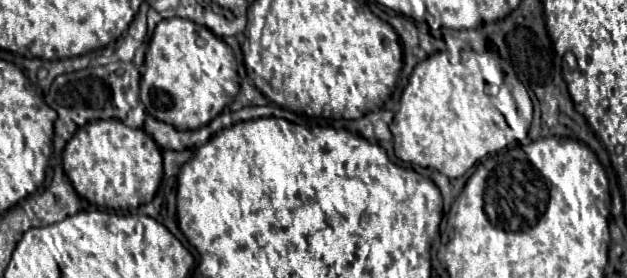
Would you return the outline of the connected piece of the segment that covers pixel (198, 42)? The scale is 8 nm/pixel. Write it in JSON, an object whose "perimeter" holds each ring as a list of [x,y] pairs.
{"perimeter":[[[172,17],[172,19],[162,19],[156,25],[146,51],[144,67],[146,69],[140,79],[140,101],[144,103],[146,111],[152,117],[168,125],[174,125],[176,129],[196,129],[200,125],[206,125],[238,93],[238,73],[236,73],[238,65],[230,45],[226,45],[224,39],[216,37],[208,27],[200,27],[188,19]]]}

